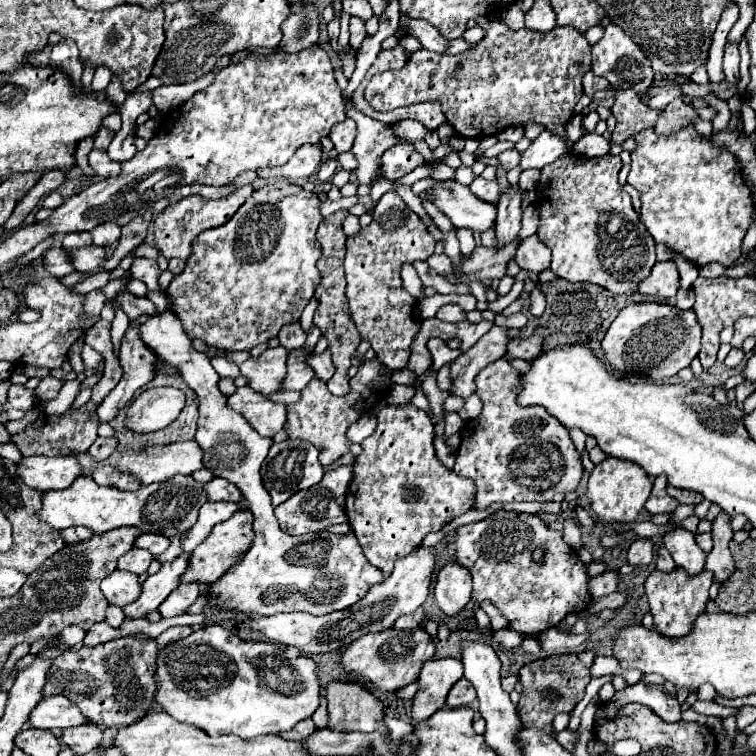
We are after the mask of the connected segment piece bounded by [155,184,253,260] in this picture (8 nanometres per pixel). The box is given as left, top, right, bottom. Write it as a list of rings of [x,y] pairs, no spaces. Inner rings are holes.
[[[251,184],[247,186],[239,186],[233,194],[219,198],[219,200],[207,200],[203,196],[187,196],[183,200],[179,200],[177,204],[167,206],[157,218],[155,218],[155,242],[157,242],[157,250],[167,258],[181,258],[187,260],[191,256],[191,242],[195,240],[197,234],[201,234],[203,230],[209,228],[217,228],[225,222],[231,220],[231,216],[239,210],[239,206],[253,194]]]

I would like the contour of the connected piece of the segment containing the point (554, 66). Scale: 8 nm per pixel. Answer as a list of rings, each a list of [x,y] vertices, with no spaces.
[[[478,16],[476,22],[481,28],[485,28],[487,34],[485,40],[477,42],[475,48],[455,56],[437,56],[435,52],[421,48],[409,56],[409,64],[405,64],[405,68],[373,76],[365,88],[365,100],[381,112],[425,100],[437,100],[447,122],[463,138],[487,138],[511,124],[525,124],[527,120],[543,124],[549,132],[561,132],[565,136],[565,124],[571,120],[573,108],[583,94],[581,78],[585,72],[591,70],[591,46],[585,36],[575,32],[575,28],[571,26],[555,26],[545,34],[527,28],[513,32],[503,22],[490,21],[486,16]]]

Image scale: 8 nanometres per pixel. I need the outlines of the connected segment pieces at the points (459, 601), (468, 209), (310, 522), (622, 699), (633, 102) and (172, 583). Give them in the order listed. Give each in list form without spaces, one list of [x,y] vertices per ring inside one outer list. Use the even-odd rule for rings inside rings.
[[[445,564],[437,576],[435,600],[447,616],[459,614],[471,600],[471,576],[459,564]]]
[[[435,182],[429,190],[435,196],[435,206],[453,222],[455,228],[485,232],[495,228],[497,206],[479,200],[467,186],[459,182]]]
[[[339,466],[333,472],[325,472],[323,480],[319,484],[315,484],[309,490],[301,490],[297,494],[293,494],[287,502],[279,504],[275,508],[275,516],[281,524],[281,530],[289,532],[289,534],[307,534],[307,532],[321,532],[327,530],[333,524],[343,524],[347,522],[347,514],[345,508],[339,506],[335,500],[345,494],[345,488],[349,486],[349,480],[353,476],[351,466]]]
[[[643,682],[627,686],[621,692],[615,692],[615,696],[603,706],[605,718],[613,720],[613,716],[617,716],[619,708],[623,708],[629,702],[649,706],[665,722],[679,722],[681,720],[681,708],[679,708],[677,698],[671,696],[663,686],[649,686]]]
[[[633,90],[615,92],[615,104],[611,108],[617,118],[617,126],[613,130],[613,142],[623,144],[627,138],[637,136],[637,132],[655,126],[659,118],[659,110],[647,108]]]
[[[181,552],[173,562],[161,566],[161,570],[149,576],[143,584],[143,592],[139,600],[125,606],[127,618],[145,618],[147,612],[157,610],[157,606],[181,584],[181,576],[189,566],[189,552]]]

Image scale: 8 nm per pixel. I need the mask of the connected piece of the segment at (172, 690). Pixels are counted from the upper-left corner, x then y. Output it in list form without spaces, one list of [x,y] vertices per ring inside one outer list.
[[[205,626],[197,632],[193,632],[191,636],[187,636],[185,640],[179,640],[177,644],[171,644],[169,648],[163,648],[159,650],[157,654],[157,684],[159,684],[159,690],[157,690],[157,702],[163,706],[165,712],[169,712],[175,720],[179,722],[187,722],[187,724],[195,724],[199,726],[203,732],[207,732],[209,736],[223,736],[223,734],[235,734],[243,740],[251,740],[259,734],[281,734],[281,732],[287,732],[291,730],[297,722],[305,720],[305,718],[311,718],[315,714],[315,710],[319,708],[319,678],[317,678],[317,664],[313,666],[315,662],[309,658],[309,656],[303,656],[303,654],[297,654],[297,652],[291,652],[287,650],[285,646],[281,644],[271,644],[271,642],[245,642],[245,640],[239,640],[231,630],[223,628],[223,626]]]

